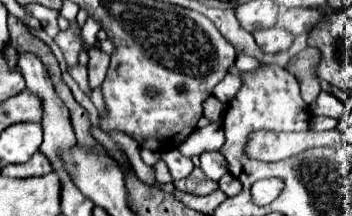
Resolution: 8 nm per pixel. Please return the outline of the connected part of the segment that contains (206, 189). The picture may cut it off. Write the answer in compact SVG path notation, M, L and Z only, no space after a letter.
M196 167L186 179L176 181L174 187L180 189L180 191L184 191L184 193L192 193L192 195L210 195L210 193L214 193L214 191L218 189L218 183L210 181L210 179L202 173L202 169Z

